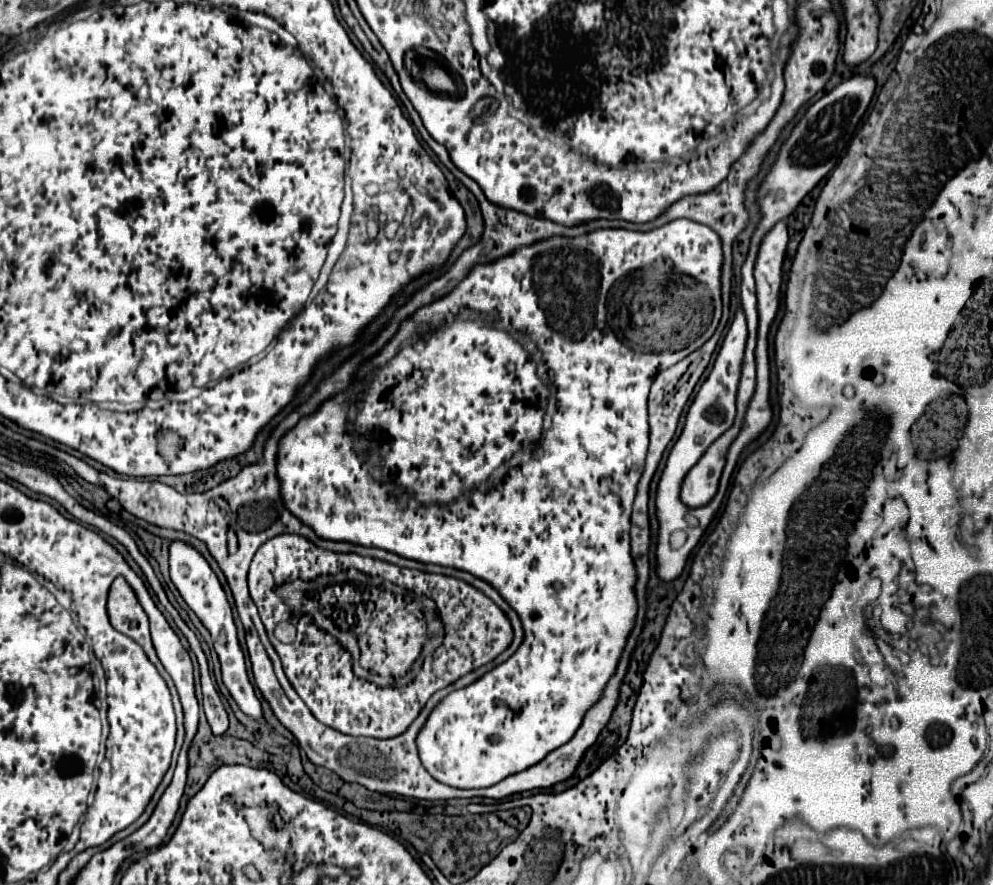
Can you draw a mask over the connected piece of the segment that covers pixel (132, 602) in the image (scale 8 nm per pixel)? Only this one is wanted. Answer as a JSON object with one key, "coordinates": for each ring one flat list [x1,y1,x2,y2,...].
{"coordinates":[[121,577,121,579,115,579,111,589,109,589,109,599,107,599,107,613,109,613,109,619,111,619,111,625,131,637,135,643,139,643,143,647,143,651,147,653,149,661,157,667,157,671,161,673,161,677,165,679,171,695,173,695,173,705,175,705,175,713,177,713,177,723,179,723,179,743,181,743,181,735,183,735,183,729,181,729,181,723,183,723,183,711,181,711,181,703,179,703,179,695,175,691,175,685,171,681,171,677,165,673,161,661,157,659,155,655,155,649,153,649,153,643,151,643,151,637,149,637,149,621,147,621,147,615,143,611,143,607,139,605,135,593,131,591,129,583]]}

